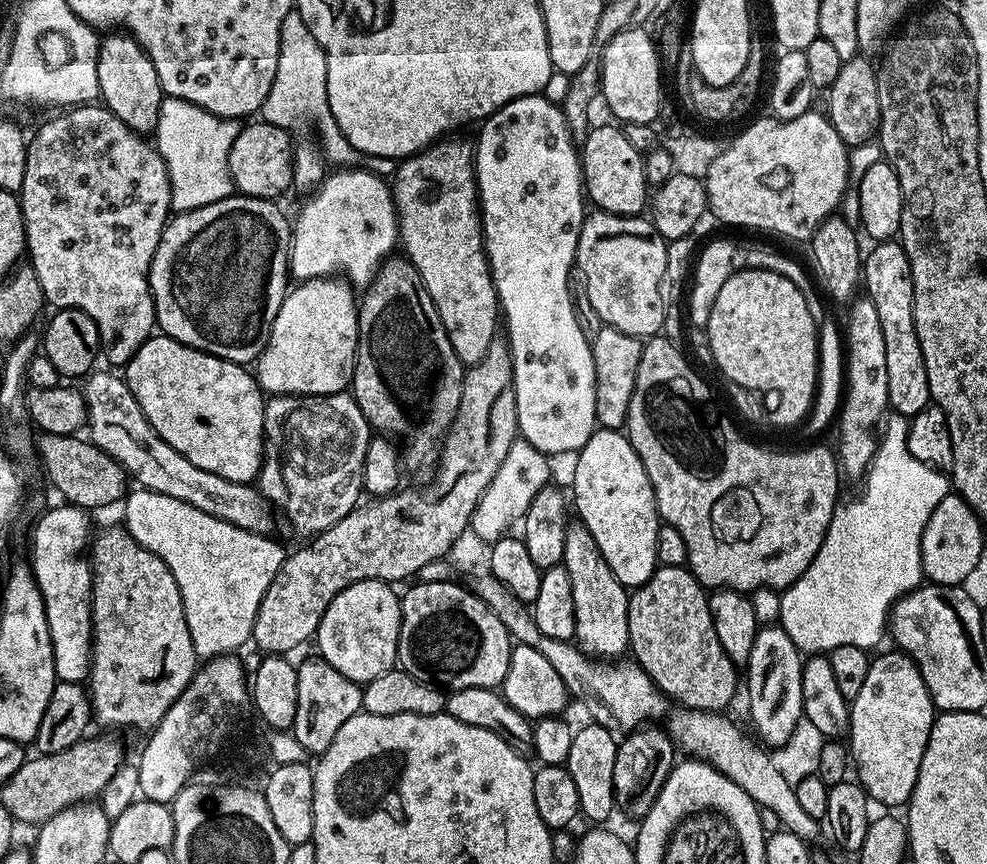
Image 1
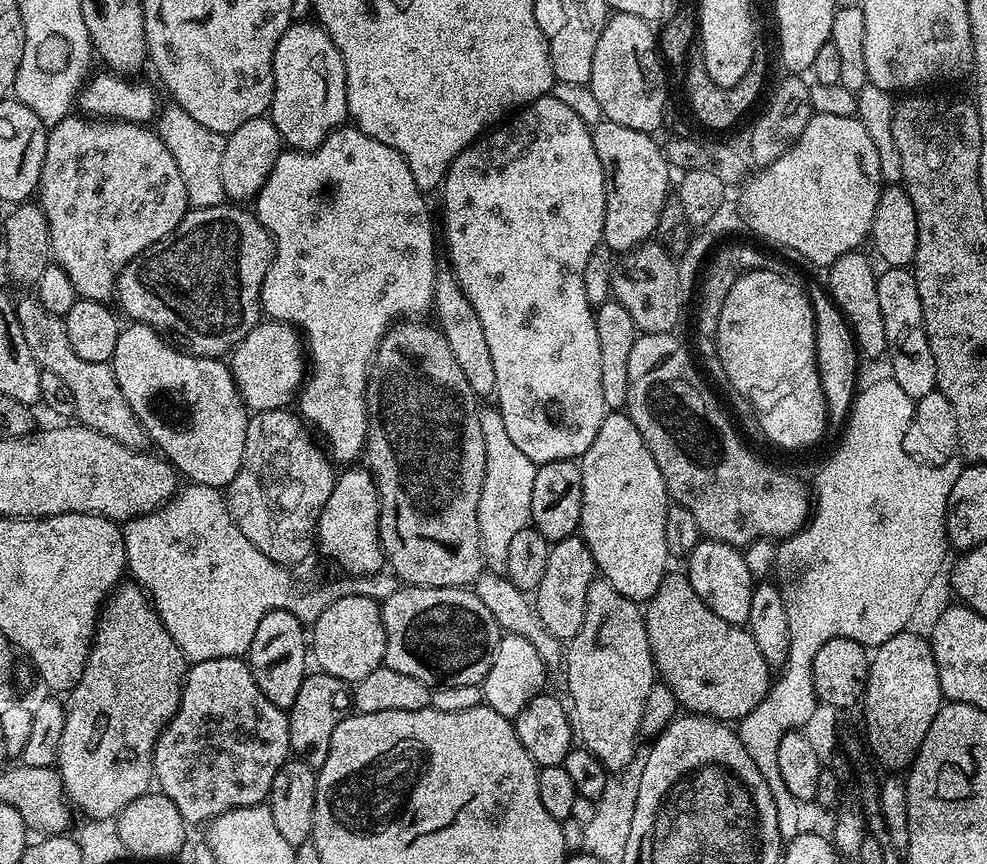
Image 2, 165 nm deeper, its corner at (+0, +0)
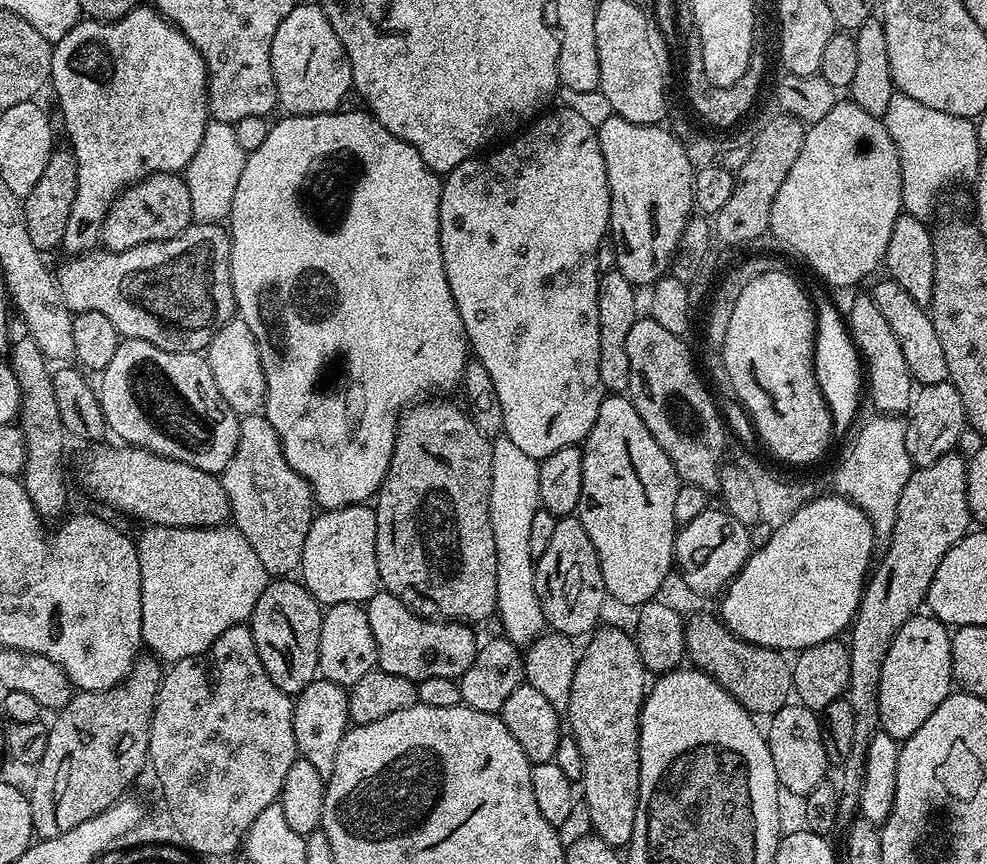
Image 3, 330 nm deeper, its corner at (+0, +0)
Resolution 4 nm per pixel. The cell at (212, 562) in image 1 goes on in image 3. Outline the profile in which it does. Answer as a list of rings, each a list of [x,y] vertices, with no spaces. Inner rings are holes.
[[[148,526],[143,530],[145,532],[138,536],[136,545],[138,566],[142,574],[142,644],[155,659],[171,666],[182,658],[201,656],[218,637],[226,634],[226,630],[230,630],[236,624],[251,621],[254,606],[258,602],[258,598],[262,598],[262,590],[266,590],[270,577],[266,566],[262,566],[258,554],[254,554],[254,546],[250,546],[250,542],[246,542],[246,538],[235,526],[221,526],[219,528],[158,528]]]

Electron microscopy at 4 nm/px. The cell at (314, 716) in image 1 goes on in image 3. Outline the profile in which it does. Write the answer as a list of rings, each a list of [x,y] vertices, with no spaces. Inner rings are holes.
[[[323,678],[310,682],[302,691],[295,693],[292,705],[294,714],[294,742],[299,759],[311,762],[314,770],[328,781],[334,774],[334,762],[338,758],[338,746],[348,733],[348,694],[343,684],[335,684]]]

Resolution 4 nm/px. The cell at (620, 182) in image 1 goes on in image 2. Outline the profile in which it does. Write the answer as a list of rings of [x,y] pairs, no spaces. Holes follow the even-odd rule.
[[[606,119],[591,125],[590,131],[598,162],[602,162],[604,171],[606,214],[602,244],[613,254],[627,254],[656,236],[662,206],[670,199],[670,165],[664,157],[663,147],[655,144],[647,132],[630,130],[630,126],[618,126],[618,122]]]

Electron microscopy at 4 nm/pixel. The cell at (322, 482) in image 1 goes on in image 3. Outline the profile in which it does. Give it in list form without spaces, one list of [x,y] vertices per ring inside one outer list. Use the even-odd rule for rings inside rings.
[[[263,414],[241,419],[236,453],[224,467],[222,479],[232,504],[231,523],[254,546],[269,577],[291,577],[300,567],[302,546],[314,515],[314,497],[312,487],[286,462],[278,434]]]

